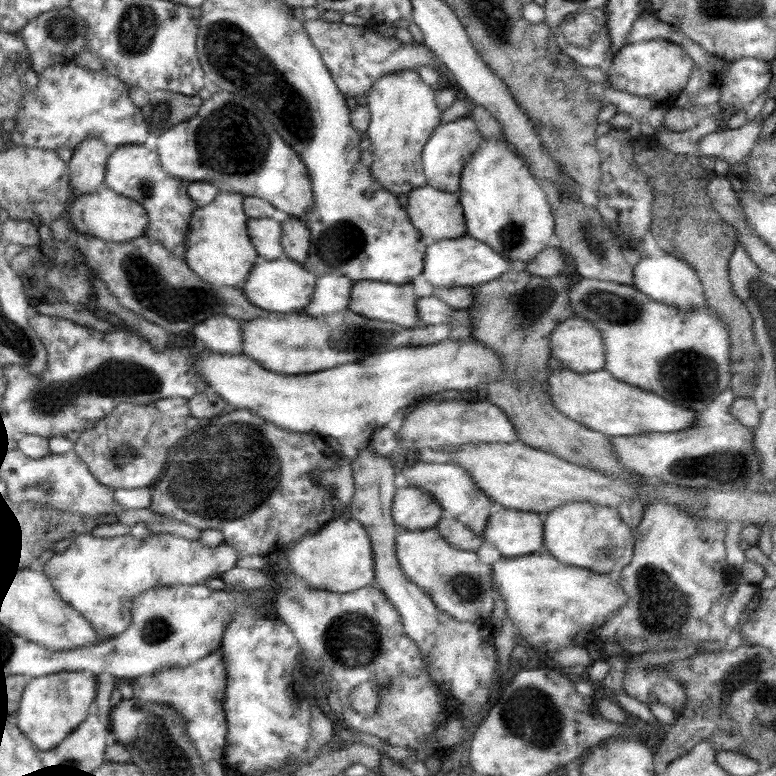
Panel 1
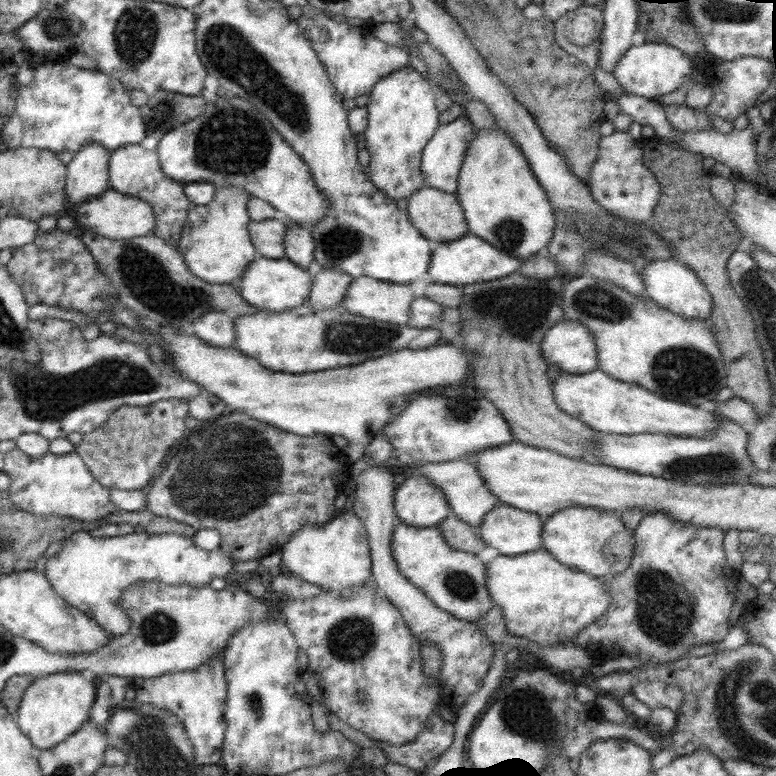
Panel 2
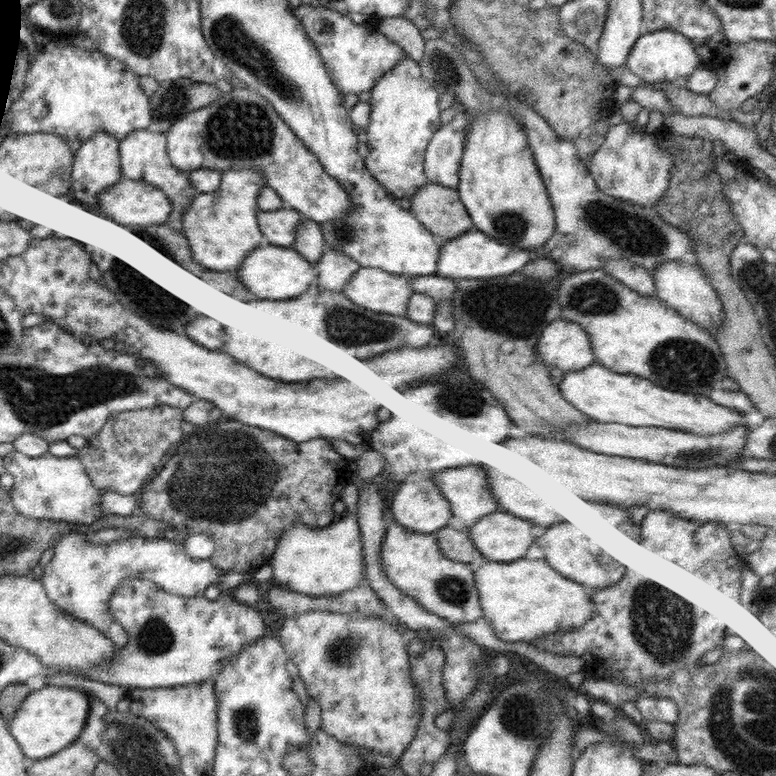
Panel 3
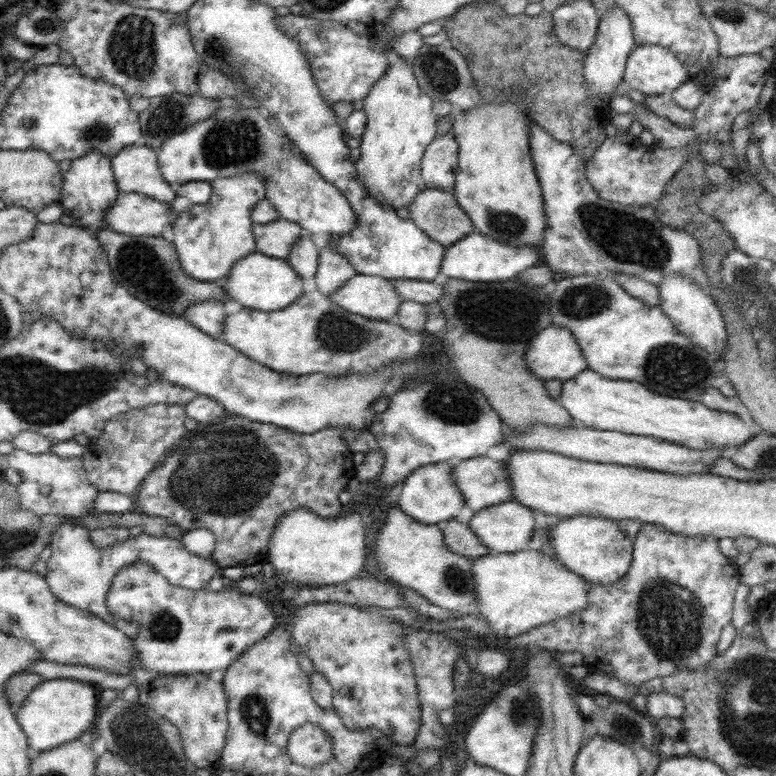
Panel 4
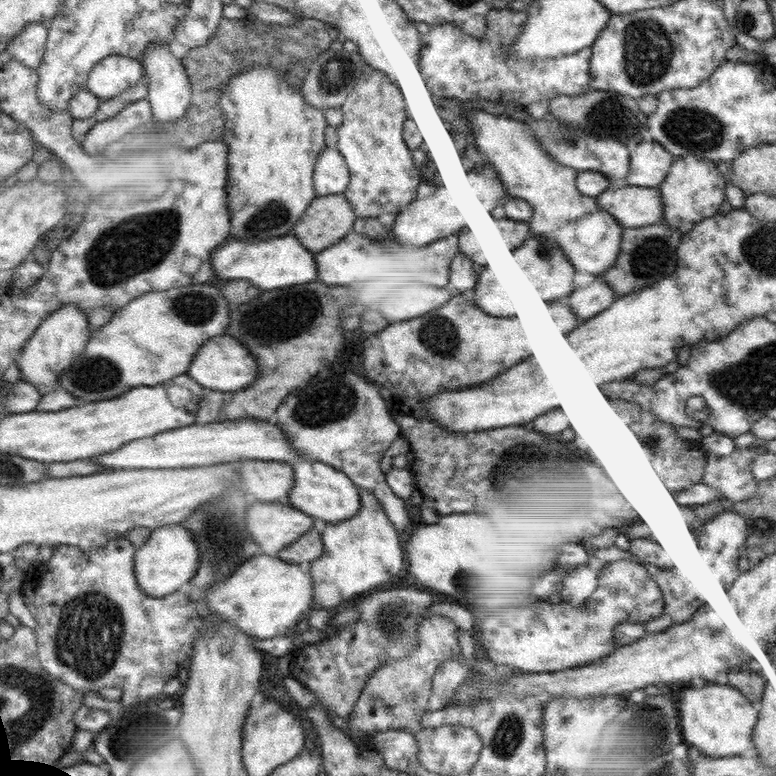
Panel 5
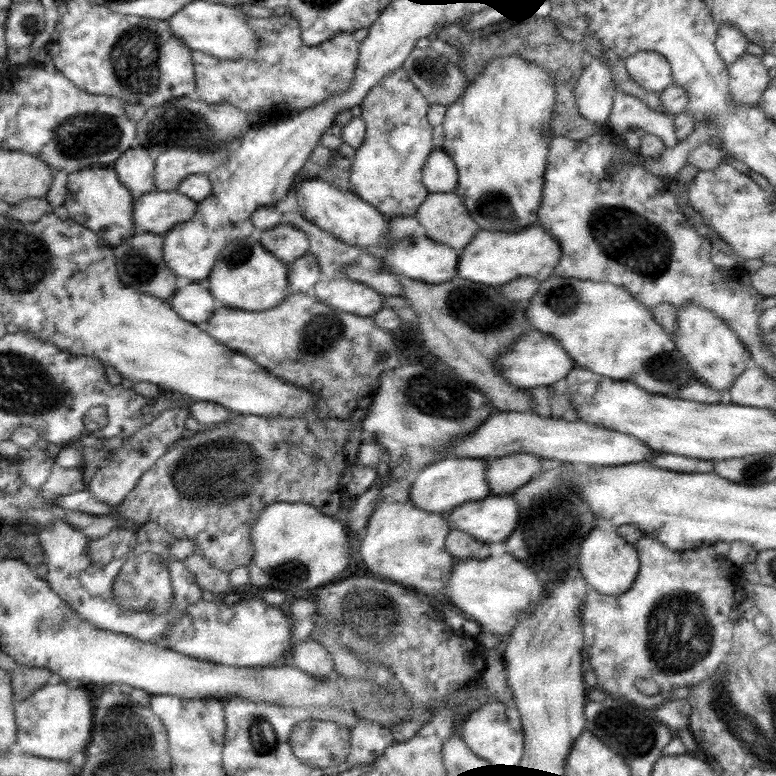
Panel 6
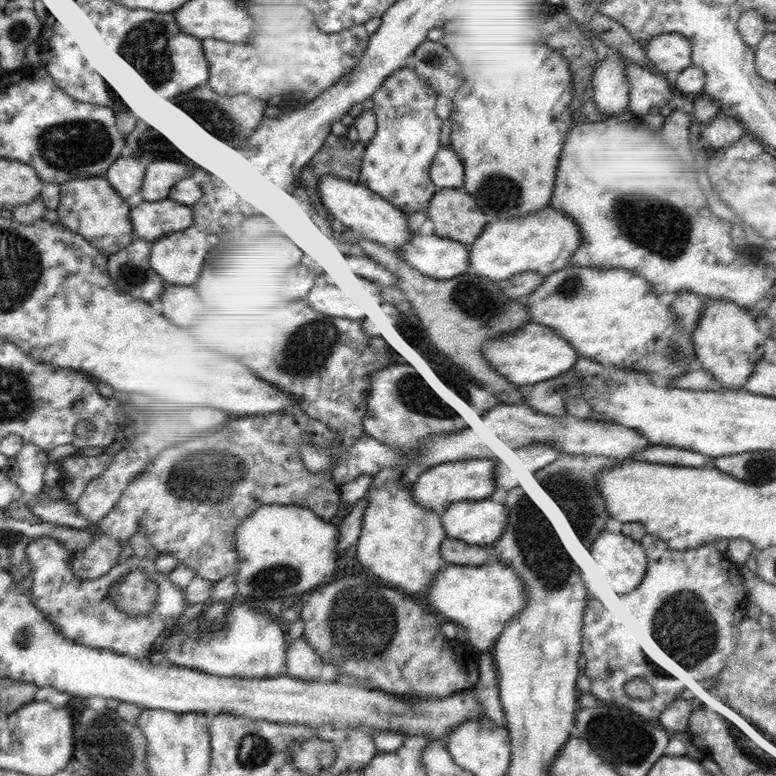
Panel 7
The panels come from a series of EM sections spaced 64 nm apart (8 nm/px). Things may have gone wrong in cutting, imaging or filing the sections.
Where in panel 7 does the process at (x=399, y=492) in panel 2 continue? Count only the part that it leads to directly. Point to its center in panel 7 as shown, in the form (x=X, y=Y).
(x=452, y=482)

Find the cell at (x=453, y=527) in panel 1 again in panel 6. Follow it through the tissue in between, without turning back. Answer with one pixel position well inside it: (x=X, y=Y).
(x=463, y=547)

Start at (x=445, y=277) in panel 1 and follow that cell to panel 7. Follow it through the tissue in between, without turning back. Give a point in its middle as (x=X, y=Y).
(x=543, y=242)

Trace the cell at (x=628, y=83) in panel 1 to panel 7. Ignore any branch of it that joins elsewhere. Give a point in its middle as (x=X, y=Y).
(x=670, y=54)

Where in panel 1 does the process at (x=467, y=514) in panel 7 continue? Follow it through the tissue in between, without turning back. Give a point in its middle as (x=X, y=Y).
(x=515, y=534)

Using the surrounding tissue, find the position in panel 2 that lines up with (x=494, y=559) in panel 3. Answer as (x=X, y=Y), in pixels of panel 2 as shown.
(x=499, y=551)

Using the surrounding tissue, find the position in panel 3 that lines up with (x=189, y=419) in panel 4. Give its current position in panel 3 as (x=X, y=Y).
(x=186, y=423)

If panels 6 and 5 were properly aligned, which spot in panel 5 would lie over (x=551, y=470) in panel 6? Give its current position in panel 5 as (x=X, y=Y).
(x=218, y=473)

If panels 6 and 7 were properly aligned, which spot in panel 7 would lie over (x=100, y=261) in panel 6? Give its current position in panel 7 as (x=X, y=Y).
(x=91, y=269)

